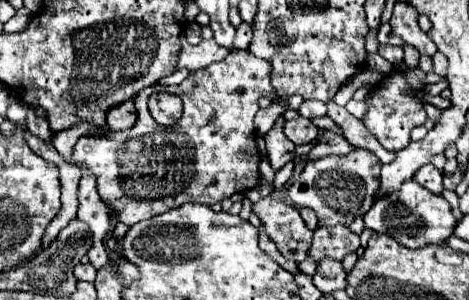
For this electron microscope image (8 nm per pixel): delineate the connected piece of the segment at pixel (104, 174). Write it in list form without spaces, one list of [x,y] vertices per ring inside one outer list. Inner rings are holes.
[[[231,52],[225,60],[211,64],[207,68],[201,68],[197,72],[191,72],[187,80],[183,80],[179,86],[149,86],[143,88],[135,96],[135,106],[139,108],[139,116],[133,128],[123,132],[105,132],[99,136],[83,136],[73,148],[73,160],[77,164],[85,164],[97,178],[99,196],[103,202],[111,204],[115,210],[115,218],[123,224],[137,224],[141,220],[153,218],[157,214],[163,214],[167,210],[179,208],[185,202],[197,202],[211,206],[215,202],[221,202],[223,198],[229,198],[237,192],[245,192],[259,182],[259,150],[255,142],[255,126],[253,118],[257,114],[257,102],[259,98],[266,97],[272,102],[281,102],[269,82],[271,66],[251,56],[249,52]],[[153,90],[163,90],[177,94],[183,100],[183,116],[179,124],[173,128],[159,126],[147,108],[147,98]]]

